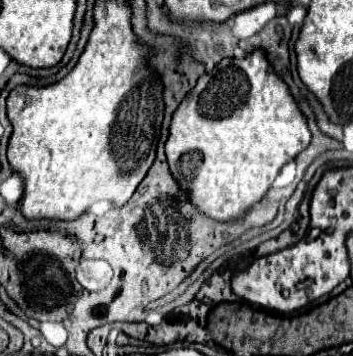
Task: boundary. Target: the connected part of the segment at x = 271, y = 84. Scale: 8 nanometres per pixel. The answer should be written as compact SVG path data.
M254 50L252 54L248 54L246 58L238 60L238 58L224 58L212 72L204 74L202 78L198 78L196 86L186 94L186 98L182 100L182 104L176 108L172 122L170 122L170 136L166 140L166 158L168 158L168 166L170 166L170 174L174 176L174 180L178 182L178 186L190 194L190 202L198 208L200 214L206 214L208 218L216 220L216 222L232 222L232 220L240 220L244 218L244 214L268 192L268 188L272 186L274 178L278 176L278 172L282 170L284 164L288 164L290 160L294 160L306 146L310 144L310 130L306 124L304 114L300 112L298 104L294 102L288 86L276 76L276 72L272 70L270 62L266 60L266 54L262 50Z

